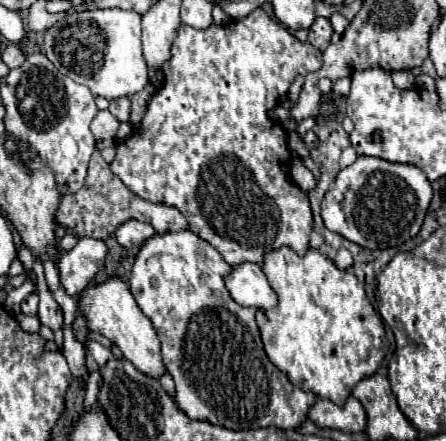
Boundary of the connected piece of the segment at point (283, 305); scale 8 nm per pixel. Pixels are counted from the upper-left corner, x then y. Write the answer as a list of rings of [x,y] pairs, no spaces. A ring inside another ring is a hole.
[[[288,247],[264,253],[262,271],[278,295],[274,309],[256,311],[268,359],[298,389],[344,405],[352,387],[376,373],[390,345],[380,315],[366,299],[364,285],[354,273],[338,269],[332,259],[312,247],[302,257]]]

